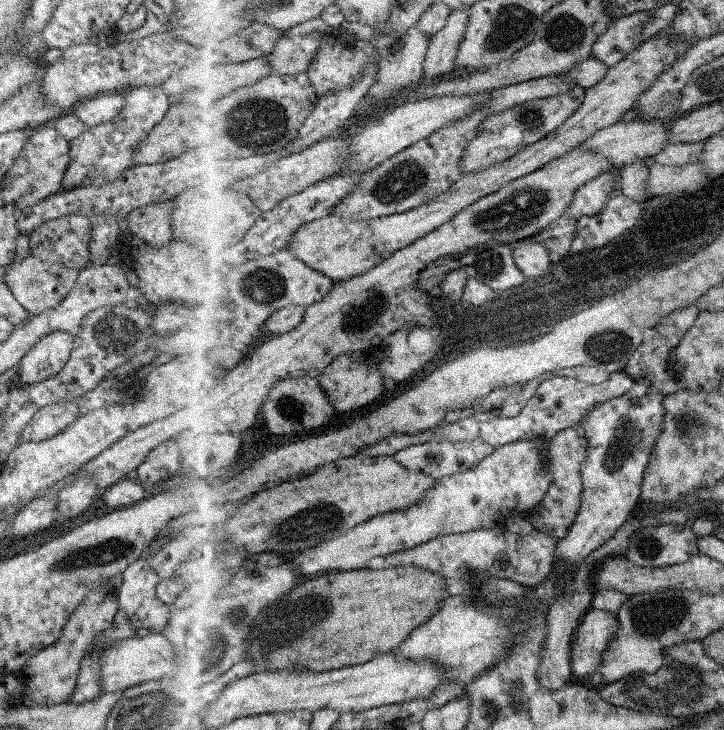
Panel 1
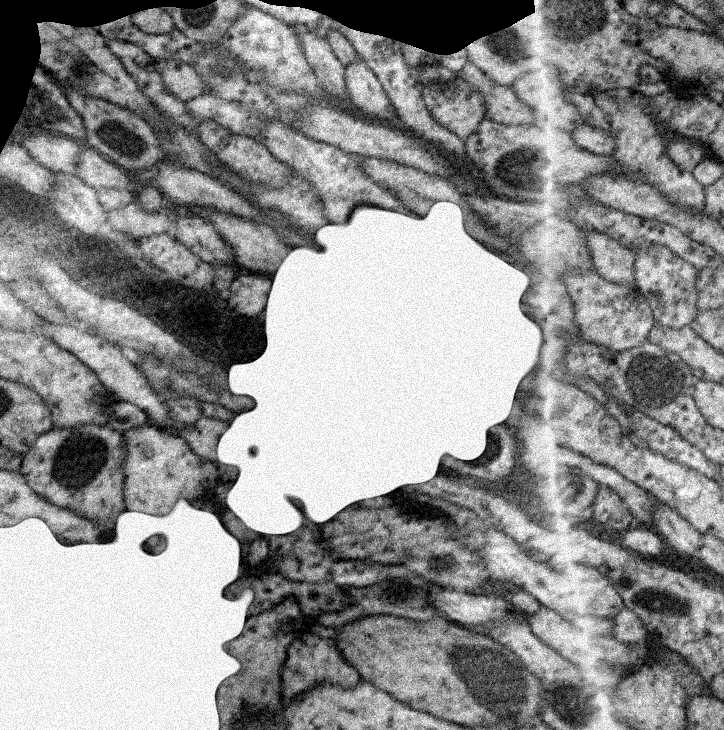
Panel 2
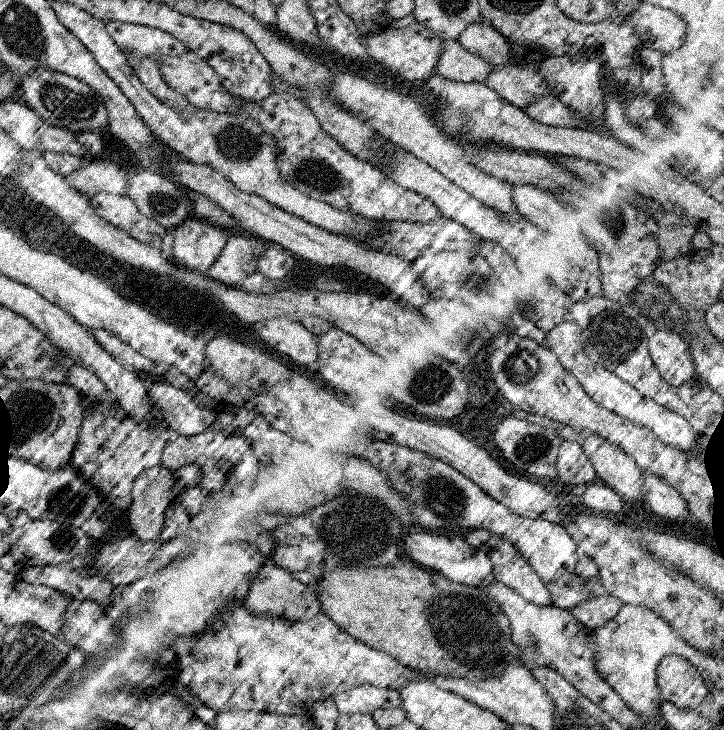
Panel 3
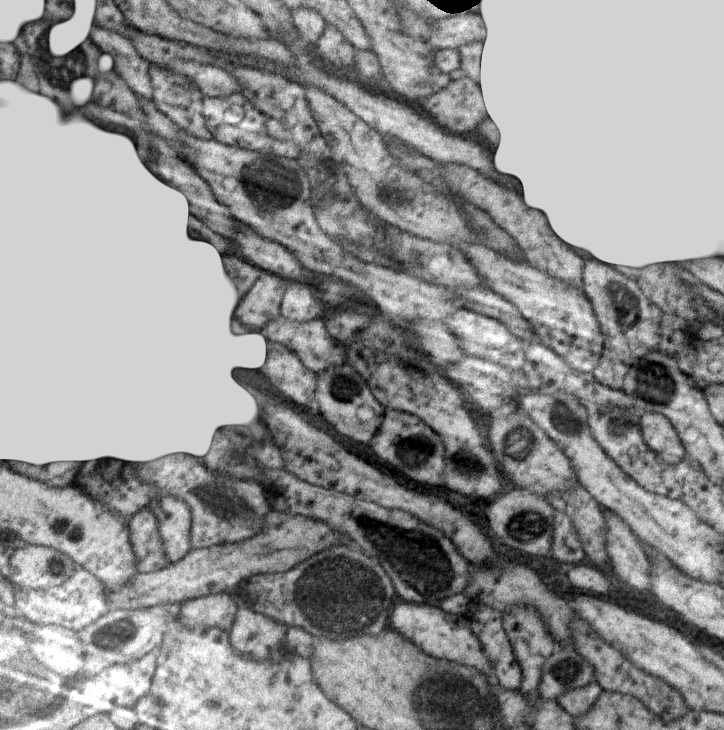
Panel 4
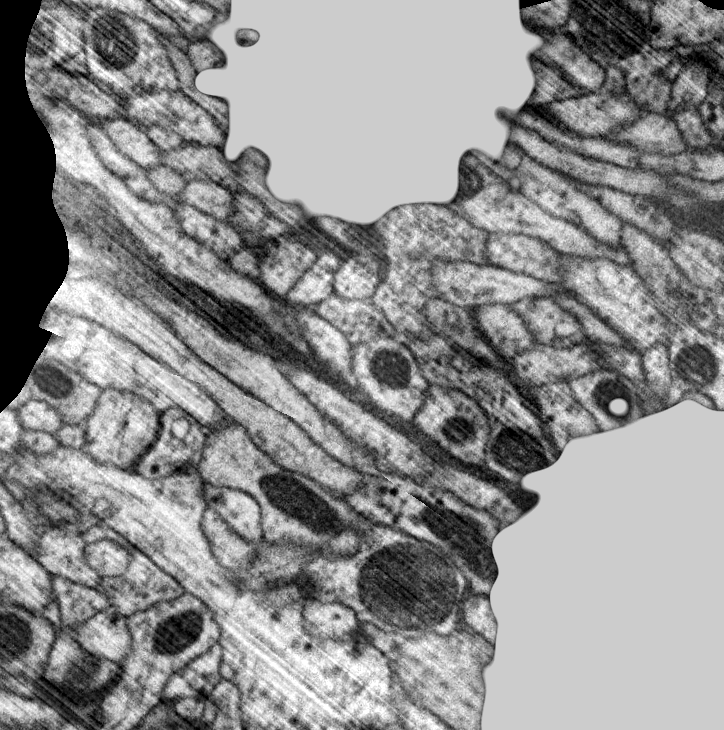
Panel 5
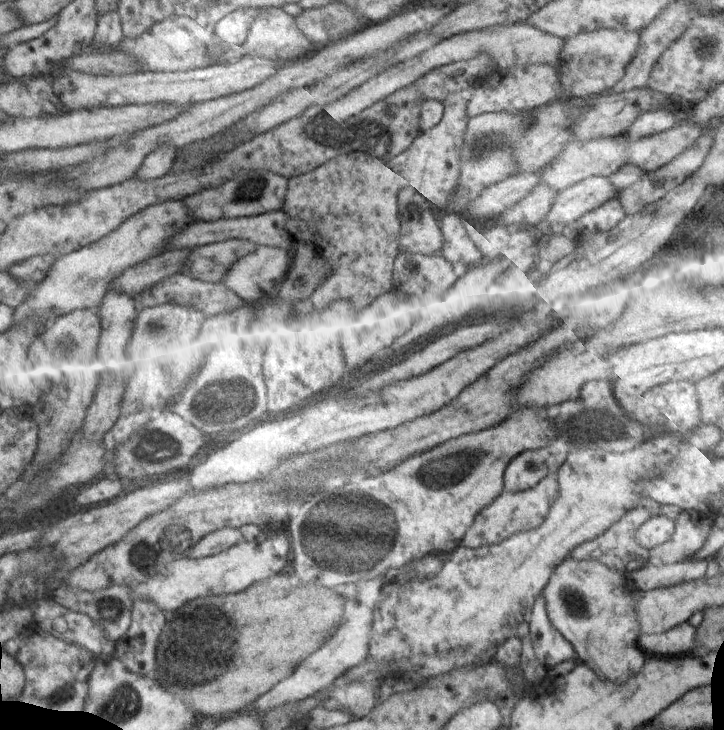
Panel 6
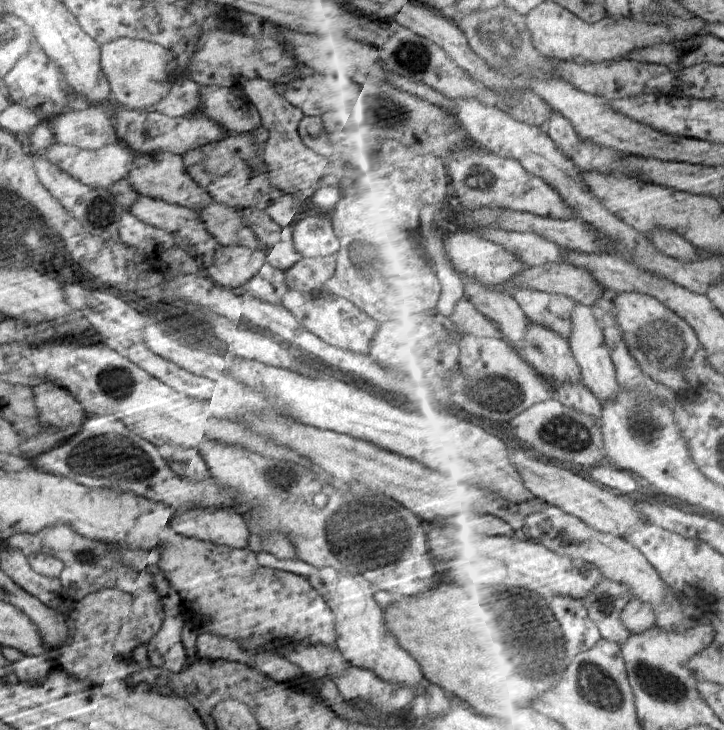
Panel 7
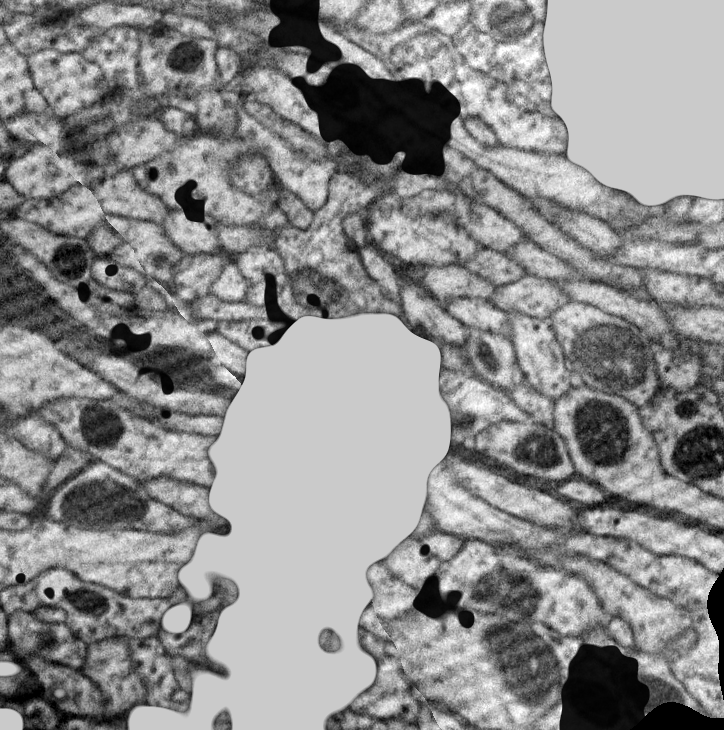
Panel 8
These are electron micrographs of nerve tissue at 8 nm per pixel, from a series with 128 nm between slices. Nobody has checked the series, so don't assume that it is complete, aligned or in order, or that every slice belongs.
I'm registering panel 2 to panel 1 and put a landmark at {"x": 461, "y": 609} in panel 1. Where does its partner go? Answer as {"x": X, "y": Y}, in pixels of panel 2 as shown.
{"x": 307, "y": 650}

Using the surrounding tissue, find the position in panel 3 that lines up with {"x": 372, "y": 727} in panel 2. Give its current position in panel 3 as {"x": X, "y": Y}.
{"x": 333, "y": 667}

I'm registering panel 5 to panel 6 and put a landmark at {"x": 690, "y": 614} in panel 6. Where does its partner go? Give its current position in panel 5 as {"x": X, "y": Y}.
{"x": 63, "y": 637}

